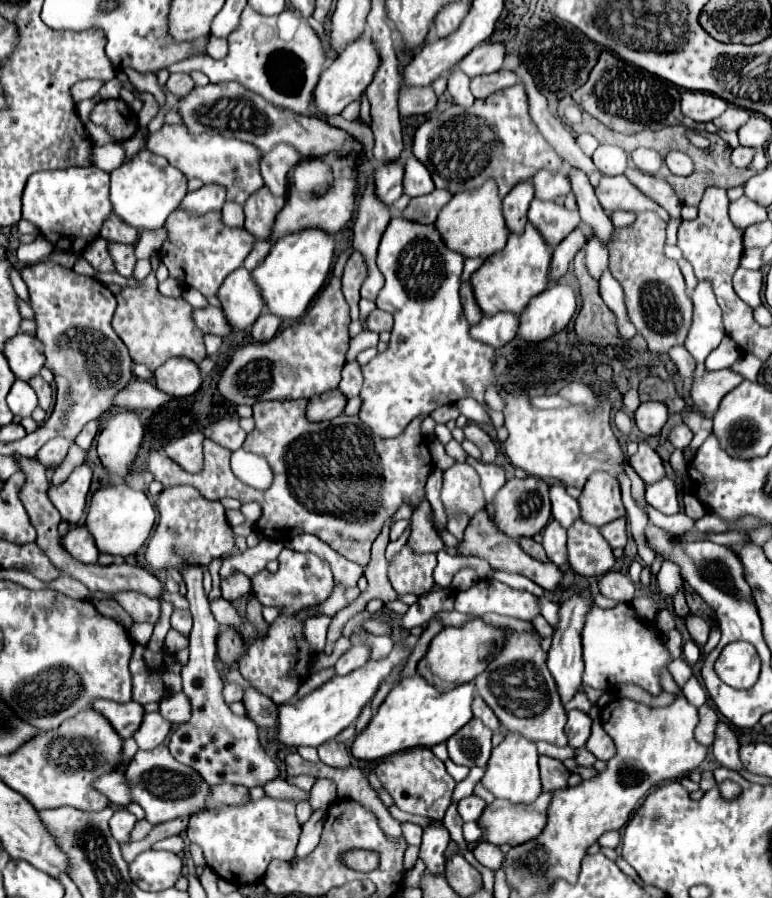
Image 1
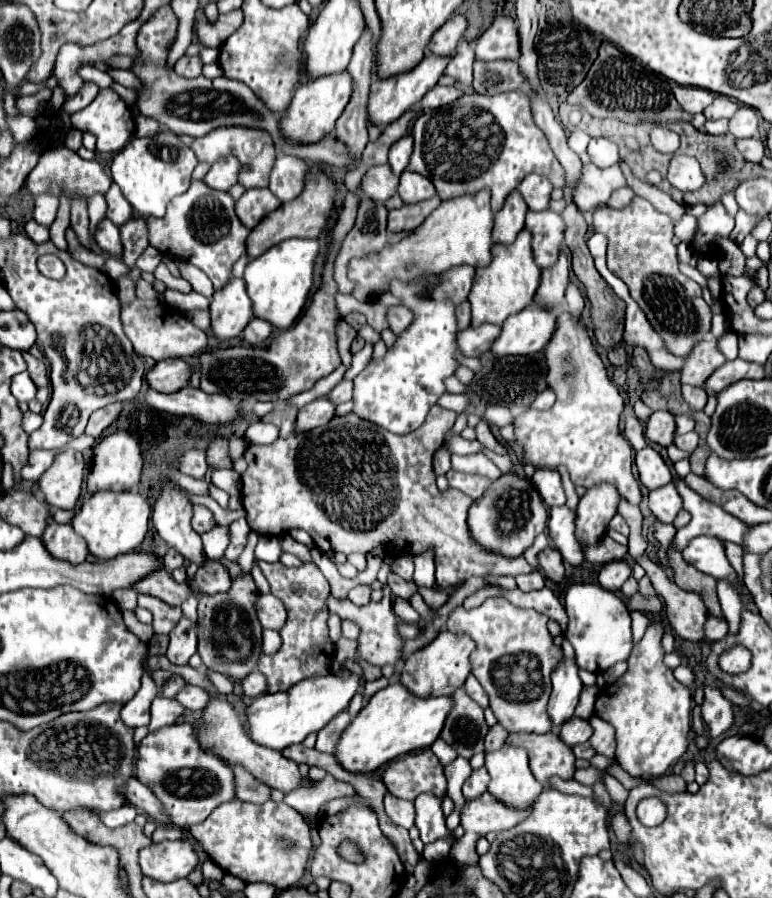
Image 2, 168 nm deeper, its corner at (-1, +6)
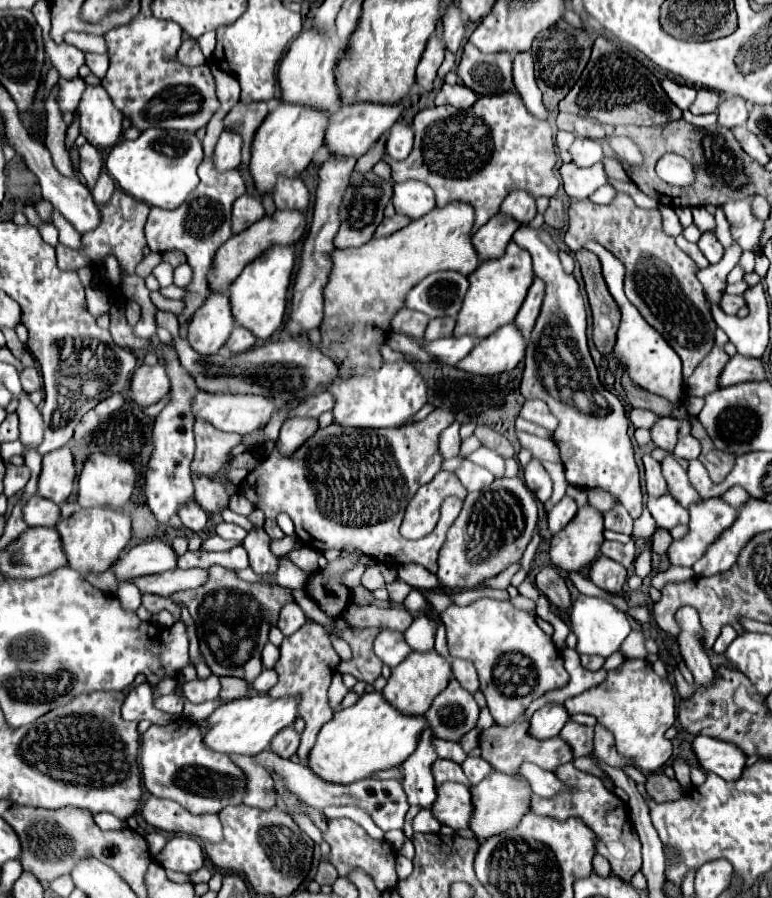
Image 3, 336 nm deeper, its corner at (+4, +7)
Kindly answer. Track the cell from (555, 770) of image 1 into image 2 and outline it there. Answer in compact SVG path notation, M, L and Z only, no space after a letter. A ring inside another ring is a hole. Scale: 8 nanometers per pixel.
M518 732L518 734L510 734L506 742L526 748L526 752L530 756L532 774L536 776L536 780L542 786L548 788L550 786L550 778L554 778L554 776L558 776L562 780L572 780L572 776L574 776L574 754L572 754L570 746L564 744L556 732L548 732L548 734L526 734L526 732Z

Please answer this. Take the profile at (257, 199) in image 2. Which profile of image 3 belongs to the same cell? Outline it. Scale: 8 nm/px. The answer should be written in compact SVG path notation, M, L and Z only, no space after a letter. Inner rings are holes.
M243 195L233 203L233 217L231 217L231 229L233 235L245 231L249 225L253 225L255 221L259 221L265 215L265 209L261 205L259 199L251 197L251 195Z

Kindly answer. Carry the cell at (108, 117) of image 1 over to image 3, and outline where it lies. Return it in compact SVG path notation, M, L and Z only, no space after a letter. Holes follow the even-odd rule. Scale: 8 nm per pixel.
M87 85L79 101L81 135L99 149L113 147L121 137L121 111L107 97L101 85Z

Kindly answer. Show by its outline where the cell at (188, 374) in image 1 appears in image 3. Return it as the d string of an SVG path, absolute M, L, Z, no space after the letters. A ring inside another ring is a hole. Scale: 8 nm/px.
M161 363L149 367L141 365L131 377L131 397L137 405L149 407L169 393L169 379Z

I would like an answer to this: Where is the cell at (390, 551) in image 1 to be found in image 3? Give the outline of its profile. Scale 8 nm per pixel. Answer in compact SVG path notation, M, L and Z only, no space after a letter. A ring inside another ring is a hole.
M389 629L377 635L373 649L375 649L375 655L389 667L397 667L411 653L411 647L407 645L403 633L389 631Z

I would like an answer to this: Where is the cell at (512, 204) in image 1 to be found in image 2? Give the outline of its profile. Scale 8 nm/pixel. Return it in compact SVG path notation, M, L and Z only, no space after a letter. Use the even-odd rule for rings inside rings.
M514 190L510 198L506 198L504 206L500 212L494 216L494 232L492 238L494 242L504 242L510 244L518 236L518 232L524 228L524 216L526 216L526 202L522 202L522 194Z

